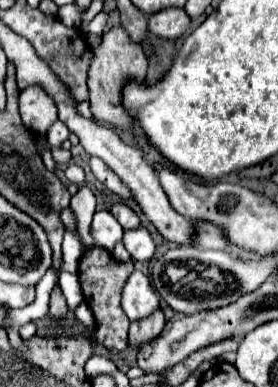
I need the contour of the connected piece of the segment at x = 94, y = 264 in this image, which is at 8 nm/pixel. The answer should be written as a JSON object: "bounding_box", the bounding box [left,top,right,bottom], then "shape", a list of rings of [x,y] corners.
{"bounding_box":[79,246,133,350],"shape":[[[95,246],[91,250],[87,250],[79,262],[79,282],[83,288],[83,296],[93,310],[95,324],[97,324],[93,338],[97,344],[105,346],[107,350],[125,350],[127,348],[129,318],[121,310],[121,292],[123,292],[123,286],[125,286],[127,278],[131,276],[131,272],[133,272],[133,262],[127,262],[127,264],[115,262],[115,258],[111,254],[107,254],[105,250],[99,250]]]}

